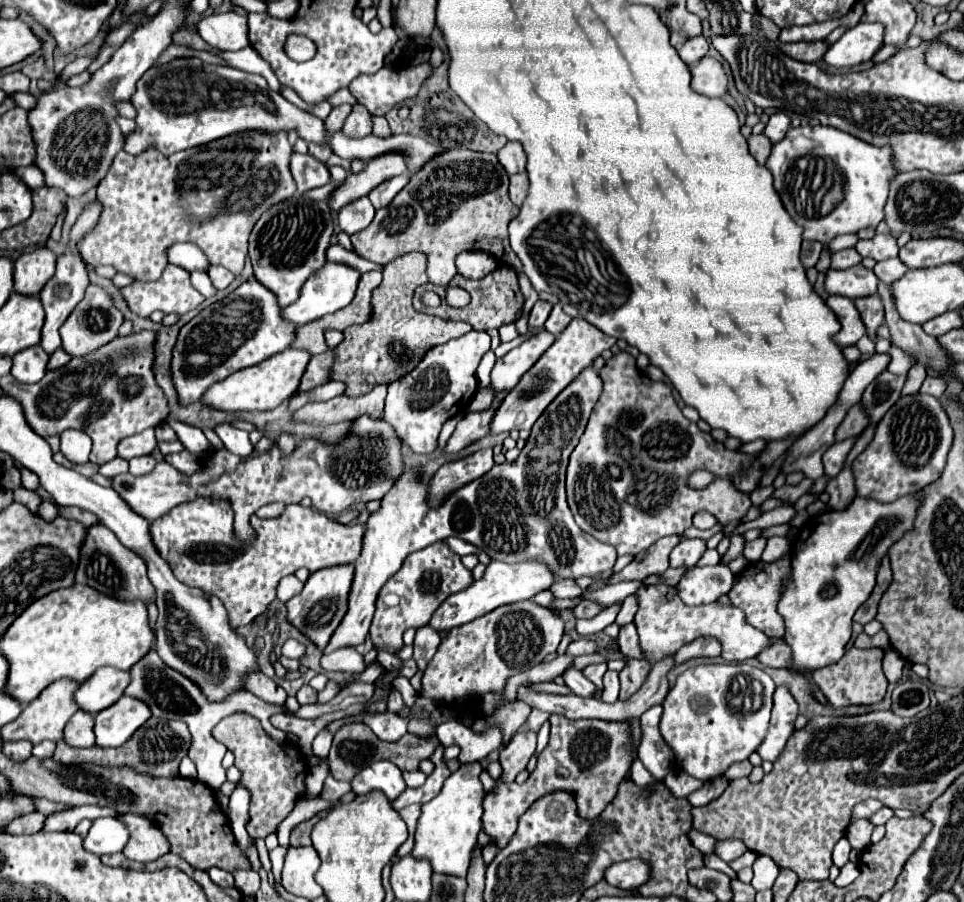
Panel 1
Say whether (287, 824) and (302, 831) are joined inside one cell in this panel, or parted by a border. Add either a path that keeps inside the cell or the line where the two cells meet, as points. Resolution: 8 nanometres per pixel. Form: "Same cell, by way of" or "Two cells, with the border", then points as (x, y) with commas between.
Two cells, with the border (290, 844), (290, 832), (299, 823), (314, 817), (318, 812), (323, 812), (330, 806), (334, 806)

